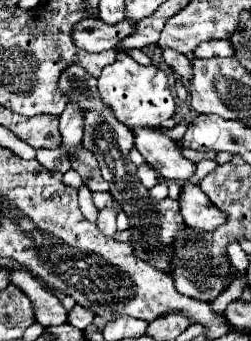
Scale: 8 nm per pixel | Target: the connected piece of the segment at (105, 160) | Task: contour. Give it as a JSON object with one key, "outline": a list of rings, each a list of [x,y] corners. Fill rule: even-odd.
{"outline":[[[71,64],[59,76],[59,90],[69,98],[69,102],[77,104],[83,110],[83,118],[85,118],[83,146],[95,154],[103,178],[111,184],[111,194],[123,204],[123,212],[129,216],[129,222],[133,226],[131,242],[137,250],[137,256],[145,258],[147,262],[153,262],[153,266],[159,266],[159,270],[171,272],[169,246],[173,244],[173,234],[185,228],[185,222],[179,214],[179,202],[173,198],[165,198],[161,202],[149,200],[149,190],[141,186],[135,174],[137,166],[129,160],[129,150],[133,146],[133,132],[125,124],[121,124],[115,118],[113,108],[101,100],[95,76],[91,76],[79,64]],[[97,128],[99,128],[99,134],[97,134]]]}

